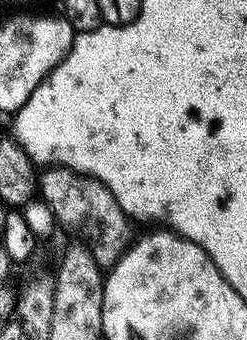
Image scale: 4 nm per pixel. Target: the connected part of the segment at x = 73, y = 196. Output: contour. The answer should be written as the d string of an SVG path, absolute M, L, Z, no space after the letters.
M45 167L38 176L38 196L52 210L57 225L73 232L76 235L73 237L79 238L88 248L101 270L111 270L133 243L132 217L124 213L122 206L118 206L114 194L110 194L110 190L92 176L83 176L73 168Z

